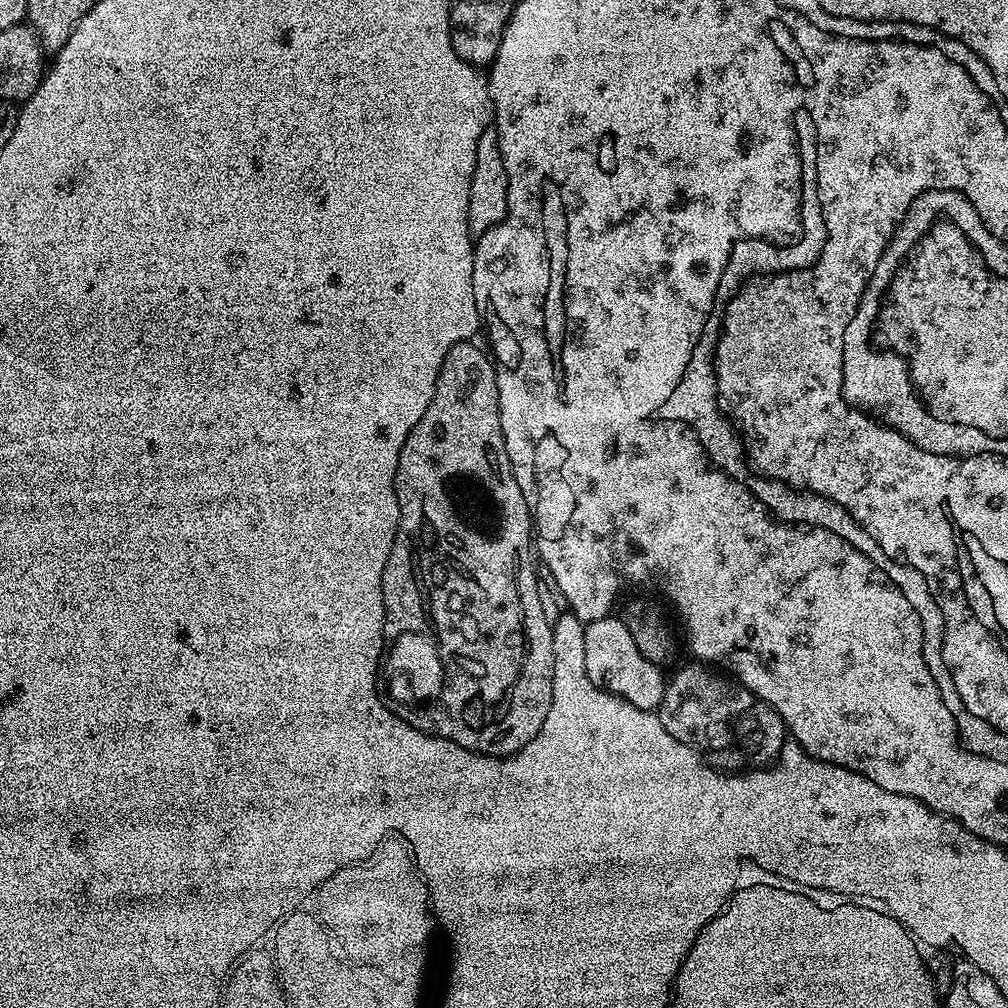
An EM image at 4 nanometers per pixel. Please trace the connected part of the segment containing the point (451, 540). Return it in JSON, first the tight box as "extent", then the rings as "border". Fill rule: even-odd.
{"extent":[378,342,556,758],"border":[[[465,342],[454,346],[446,354],[442,362],[442,370],[438,374],[434,398],[430,406],[426,406],[426,414],[418,418],[418,426],[410,430],[402,446],[402,454],[398,458],[396,493],[400,521],[394,538],[394,546],[390,550],[390,558],[382,574],[386,651],[378,673],[378,687],[386,707],[395,716],[402,718],[402,722],[414,726],[414,730],[422,730],[426,734],[450,742],[458,742],[458,746],[483,756],[503,758],[522,750],[522,746],[526,746],[526,742],[533,740],[546,722],[546,713],[550,711],[554,690],[556,641],[550,616],[548,620],[547,614],[544,613],[544,604],[540,601],[540,584],[536,581],[535,570],[532,569],[533,553],[530,551],[530,545],[534,540],[532,514],[528,511],[526,498],[514,478],[512,463],[506,454],[506,442],[502,434],[498,406],[496,366],[485,349],[484,352],[476,345],[476,342]]]}

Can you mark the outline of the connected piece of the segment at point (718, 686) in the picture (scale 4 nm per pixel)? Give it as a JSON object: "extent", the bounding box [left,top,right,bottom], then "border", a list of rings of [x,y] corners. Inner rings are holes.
{"extent":[658,663,786,770],"border":[[[691,663],[685,668],[678,669],[665,683],[664,697],[658,709],[662,726],[666,726],[666,730],[674,734],[674,738],[678,738],[678,742],[696,749],[717,770],[740,770],[745,766],[752,770],[760,770],[771,765],[779,757],[786,743],[784,719],[770,705],[758,700],[752,691],[735,679],[703,663]]]}

